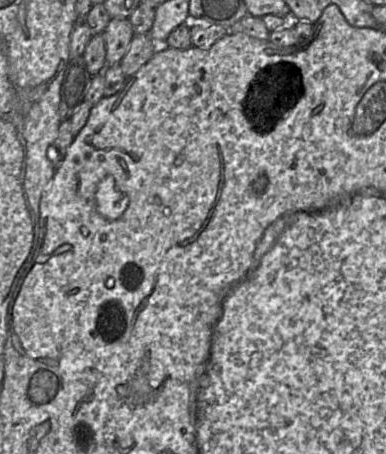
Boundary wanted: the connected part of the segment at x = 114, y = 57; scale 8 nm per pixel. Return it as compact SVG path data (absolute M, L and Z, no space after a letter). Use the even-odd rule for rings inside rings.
M126 17L111 18L102 35L105 40L107 67L120 64L134 36L131 22Z

